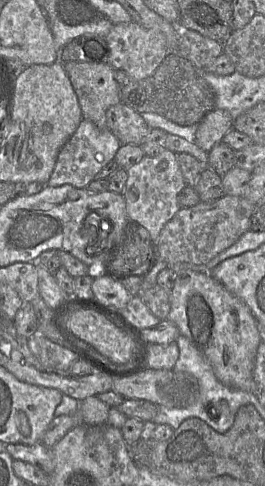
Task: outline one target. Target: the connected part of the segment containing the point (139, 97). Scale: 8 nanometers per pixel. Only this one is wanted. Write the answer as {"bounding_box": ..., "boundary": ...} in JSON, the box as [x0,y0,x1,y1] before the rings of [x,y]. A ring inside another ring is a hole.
{"bounding_box":[114,52,215,126],"boundary":[[[171,52],[163,59],[154,73],[142,80],[129,77],[122,70],[114,69],[119,87],[120,103],[137,113],[156,113],[179,126],[199,124],[215,108],[215,92],[200,75],[200,71],[178,52]]]}

